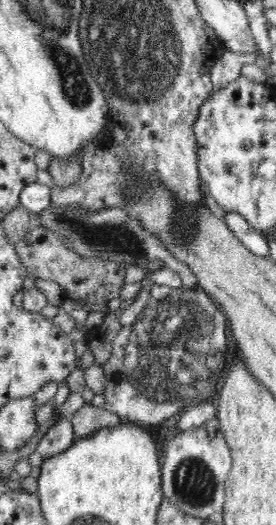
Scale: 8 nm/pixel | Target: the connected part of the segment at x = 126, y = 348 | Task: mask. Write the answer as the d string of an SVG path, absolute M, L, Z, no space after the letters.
M172 289L171 293L160 301L147 303L142 313L132 324L127 324L116 334L111 343L110 358L101 366L106 375L106 402L103 410L118 415L122 422L132 421L135 424L159 424L176 412L198 404L204 400L215 401L218 397L220 382L225 377L228 364L224 358L231 352L231 344L227 336L227 317L208 293L194 289Z

